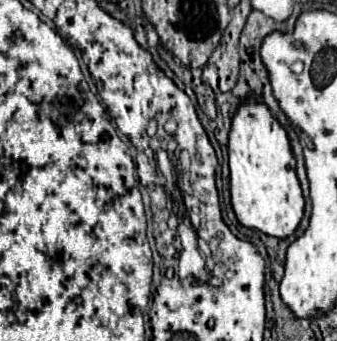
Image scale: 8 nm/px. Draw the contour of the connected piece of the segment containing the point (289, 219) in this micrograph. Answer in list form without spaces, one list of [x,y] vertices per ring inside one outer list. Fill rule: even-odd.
[[[254,96],[232,118],[228,160],[232,208],[238,222],[278,240],[292,236],[304,216],[304,196],[294,170],[296,160],[284,128]]]

